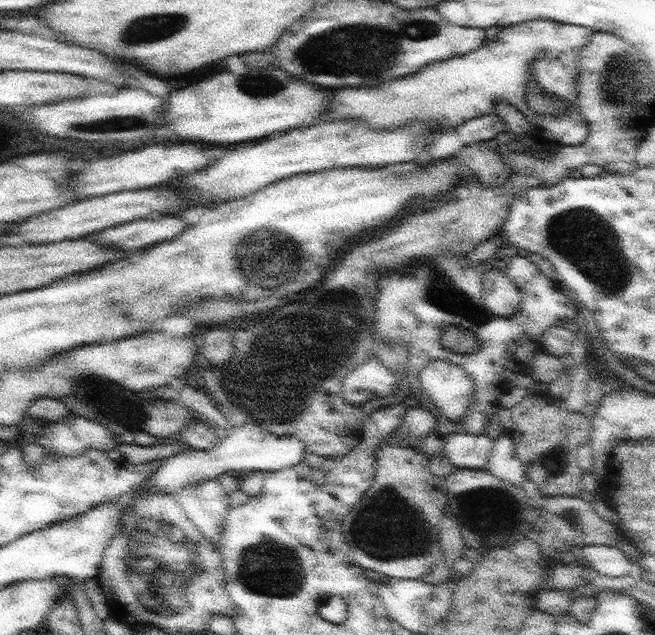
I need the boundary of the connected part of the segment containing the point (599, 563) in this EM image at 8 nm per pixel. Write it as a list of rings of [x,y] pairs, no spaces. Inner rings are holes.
[[[618,545],[586,546],[582,548],[580,557],[600,575],[619,577],[634,572],[630,557]]]

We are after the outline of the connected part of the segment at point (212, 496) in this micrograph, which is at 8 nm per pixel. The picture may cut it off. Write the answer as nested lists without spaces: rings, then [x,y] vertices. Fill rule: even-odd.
[[[204,479],[184,487],[180,491],[179,503],[206,540],[220,546],[221,529],[227,520],[230,495],[218,479]]]

